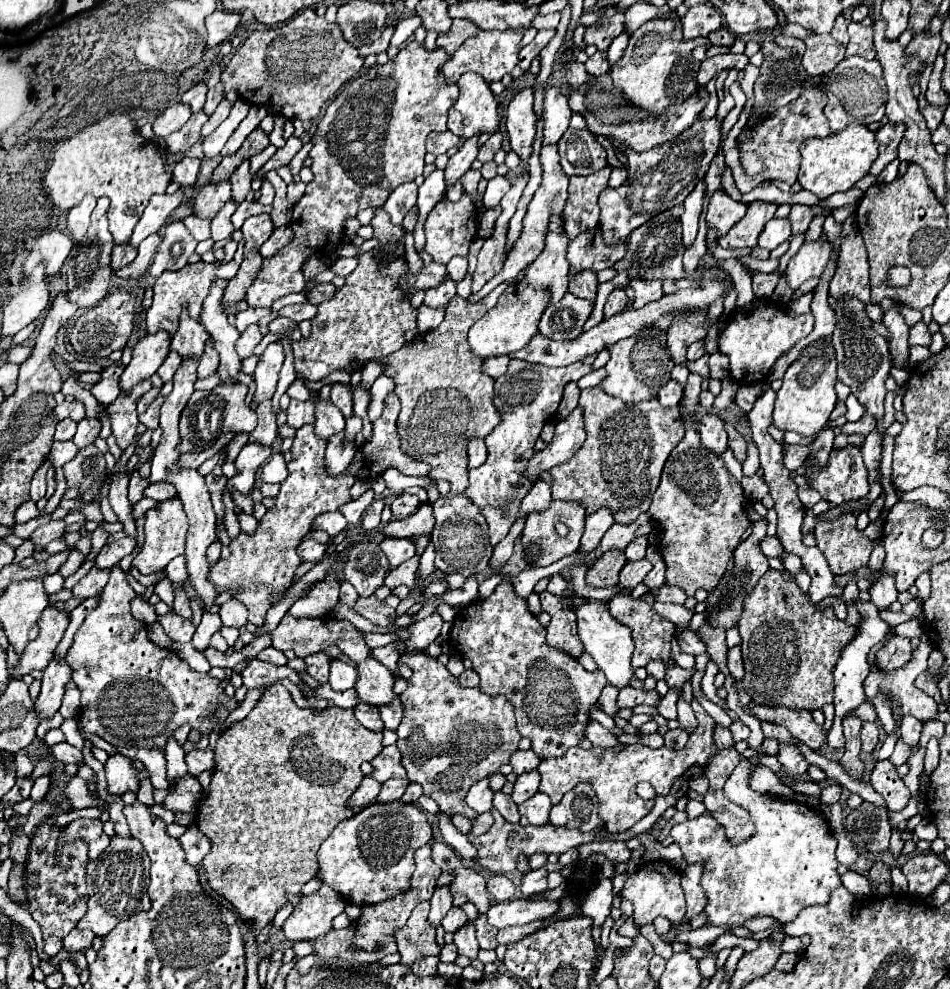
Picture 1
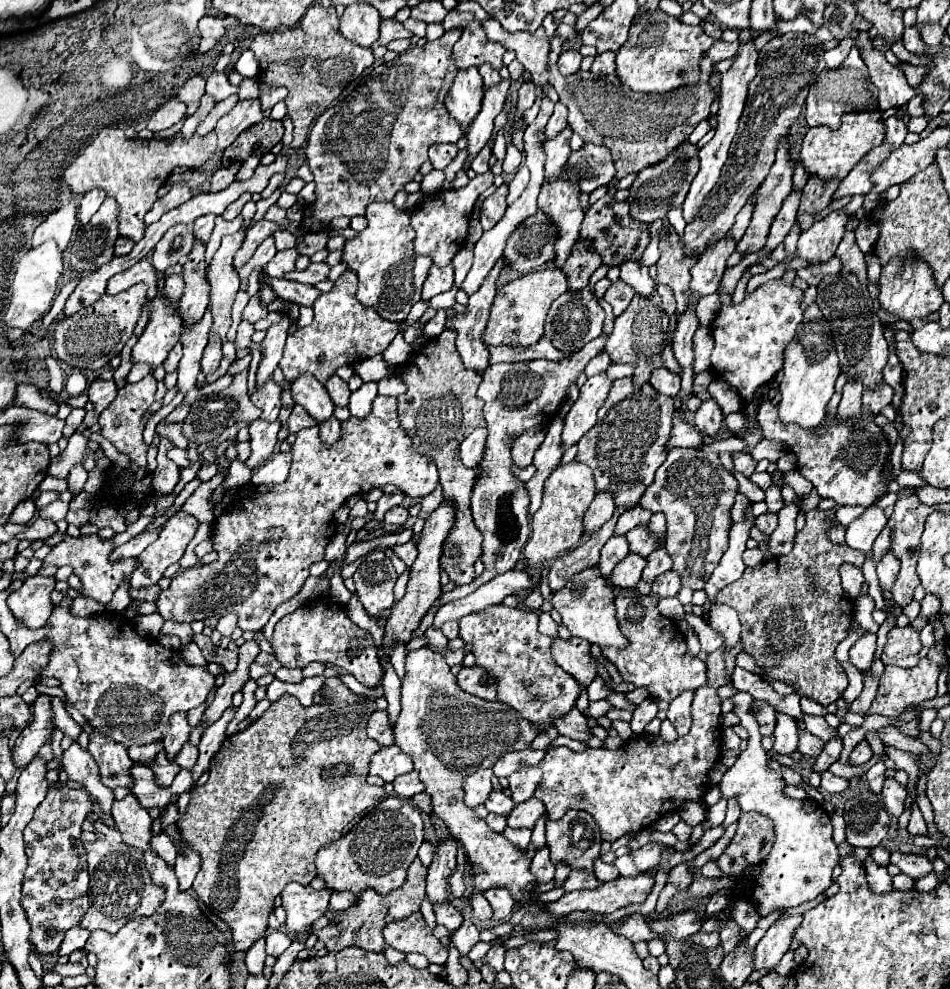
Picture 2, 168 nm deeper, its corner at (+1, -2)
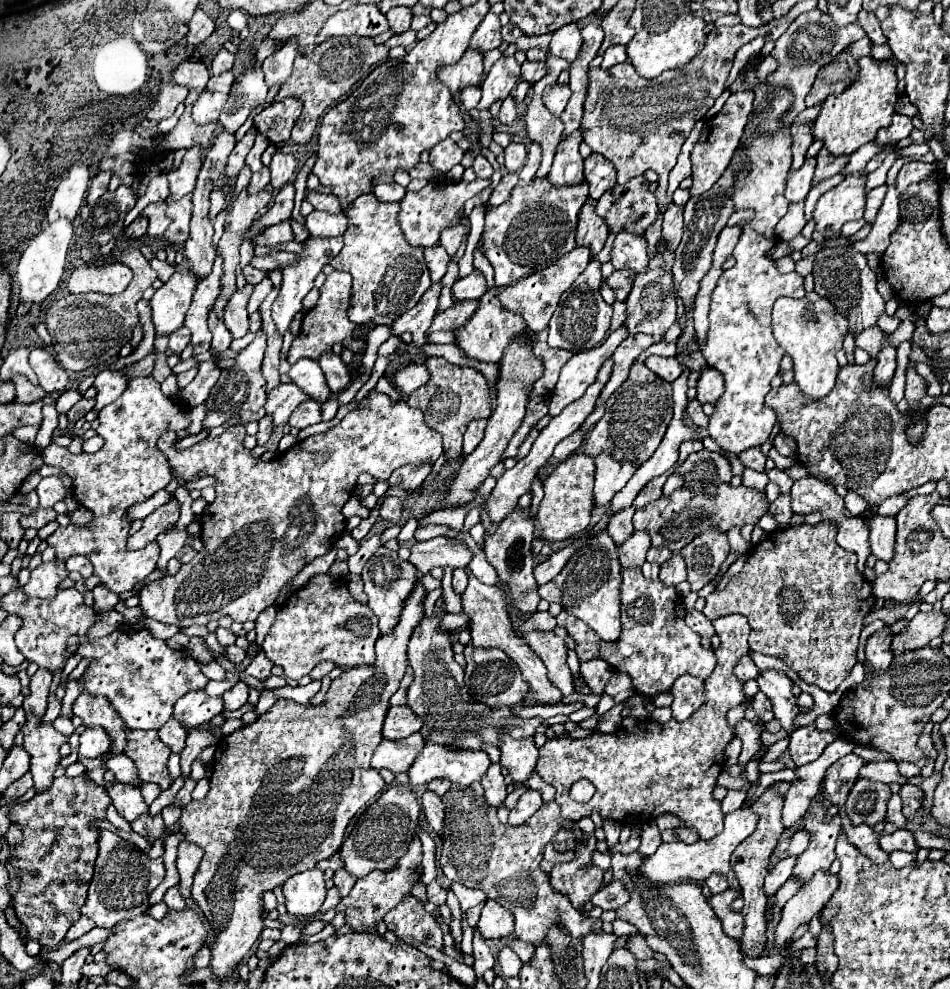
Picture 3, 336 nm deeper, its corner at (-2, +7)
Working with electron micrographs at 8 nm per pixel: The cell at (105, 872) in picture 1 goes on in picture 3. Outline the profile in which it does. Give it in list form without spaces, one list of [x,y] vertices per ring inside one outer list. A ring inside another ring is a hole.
[[[101,830],[95,874],[89,884],[87,902],[81,906],[81,914],[91,918],[99,928],[113,928],[121,920],[145,914],[149,908],[149,894],[163,882],[163,878],[165,866],[161,858],[153,860],[133,842],[127,842],[109,830]]]

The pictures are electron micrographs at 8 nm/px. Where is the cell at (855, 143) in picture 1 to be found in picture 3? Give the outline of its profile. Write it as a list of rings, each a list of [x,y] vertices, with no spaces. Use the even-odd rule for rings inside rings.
[[[863,56],[857,62],[859,72],[855,84],[851,84],[843,94],[829,96],[823,102],[819,120],[813,124],[813,136],[823,140],[825,148],[833,156],[849,156],[859,146],[875,140],[877,130],[891,124],[891,116],[897,104],[897,76],[895,66],[887,60],[873,60],[871,56]]]

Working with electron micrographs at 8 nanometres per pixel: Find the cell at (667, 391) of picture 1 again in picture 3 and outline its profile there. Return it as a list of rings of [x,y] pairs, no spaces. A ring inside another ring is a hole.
[[[649,356],[643,364],[645,364],[653,374],[657,374],[659,378],[663,378],[663,380],[667,380],[667,382],[677,380],[677,378],[681,376],[681,372],[683,372],[683,368],[681,368],[681,364],[675,360],[675,356],[673,356],[673,358]]]

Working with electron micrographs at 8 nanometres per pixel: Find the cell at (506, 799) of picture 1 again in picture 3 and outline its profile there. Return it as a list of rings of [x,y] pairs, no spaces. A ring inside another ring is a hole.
[[[491,764],[491,768],[487,768],[481,784],[483,784],[483,790],[485,790],[487,802],[491,802],[495,808],[501,806],[507,792],[505,792],[505,780],[503,780],[499,764]]]

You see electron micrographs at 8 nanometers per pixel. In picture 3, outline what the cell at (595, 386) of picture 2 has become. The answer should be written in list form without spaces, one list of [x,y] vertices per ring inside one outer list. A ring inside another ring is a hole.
[[[637,332],[635,336],[629,336],[627,340],[623,340],[623,344],[619,344],[619,348],[615,350],[615,354],[611,356],[615,360],[615,368],[613,368],[611,378],[609,378],[609,384],[603,388],[603,396],[599,396],[599,404],[603,404],[627,380],[629,368],[635,362],[635,358],[643,350],[647,350],[653,342],[655,342],[653,336],[643,334],[643,332]]]

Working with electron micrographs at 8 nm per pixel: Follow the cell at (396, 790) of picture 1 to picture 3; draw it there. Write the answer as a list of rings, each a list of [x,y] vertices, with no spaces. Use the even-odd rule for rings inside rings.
[[[425,744],[415,764],[409,768],[409,782],[413,786],[425,786],[435,778],[447,778],[455,784],[469,786],[483,778],[483,772],[491,766],[489,756],[483,750],[447,748],[441,744]]]

